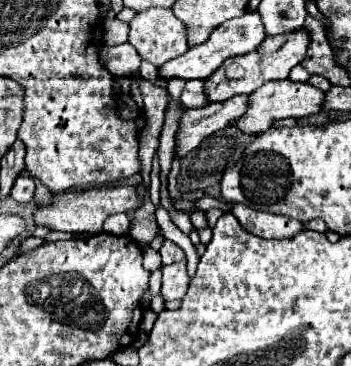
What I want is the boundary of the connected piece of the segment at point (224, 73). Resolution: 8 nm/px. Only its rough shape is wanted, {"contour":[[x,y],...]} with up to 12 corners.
{"contour":[[309,31],[265,37],[209,79],[209,101],[287,79],[305,59]]}

